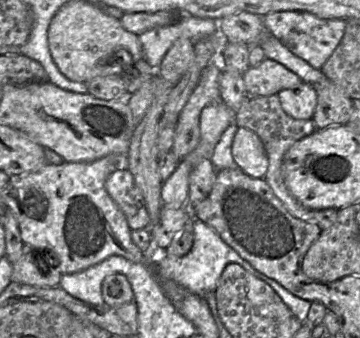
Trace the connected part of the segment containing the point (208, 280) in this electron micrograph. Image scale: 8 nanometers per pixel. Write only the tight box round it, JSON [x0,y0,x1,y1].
[156,219,311,322]

